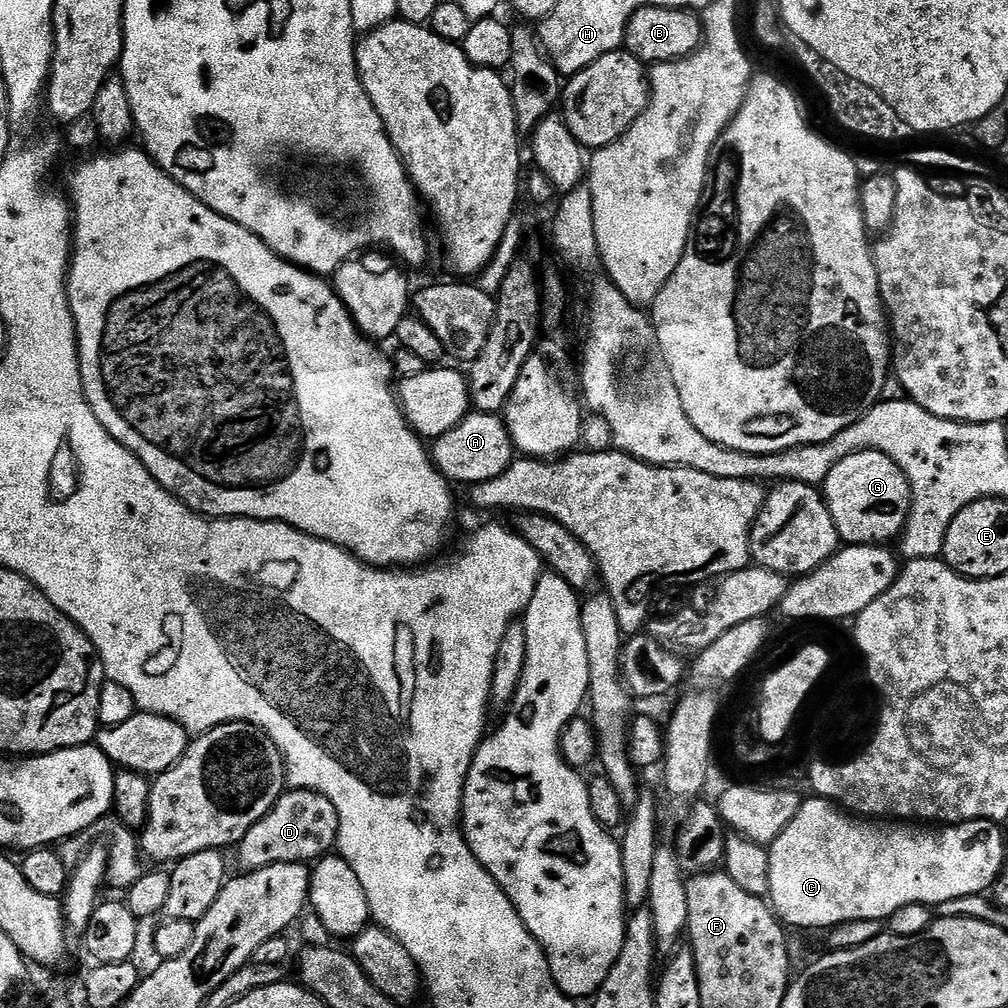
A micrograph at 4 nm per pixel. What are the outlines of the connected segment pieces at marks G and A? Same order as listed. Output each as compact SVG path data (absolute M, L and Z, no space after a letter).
M855 452L842 458L824 479L822 495L845 545L887 545L895 541L903 533L912 510L912 487L906 474L881 452Z
M472 410L462 418L462 422L458 422L458 426L446 430L446 434L431 441L430 455L432 463L449 482L456 486L471 486L498 478L502 470L512 465L514 449L508 425L497 413Z

